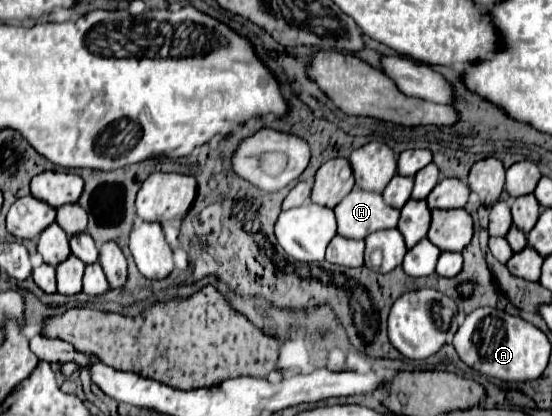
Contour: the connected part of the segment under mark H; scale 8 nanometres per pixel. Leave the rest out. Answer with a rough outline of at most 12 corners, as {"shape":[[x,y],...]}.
{"shape":[[354,188],[336,208],[338,234],[396,228],[382,194]]}

